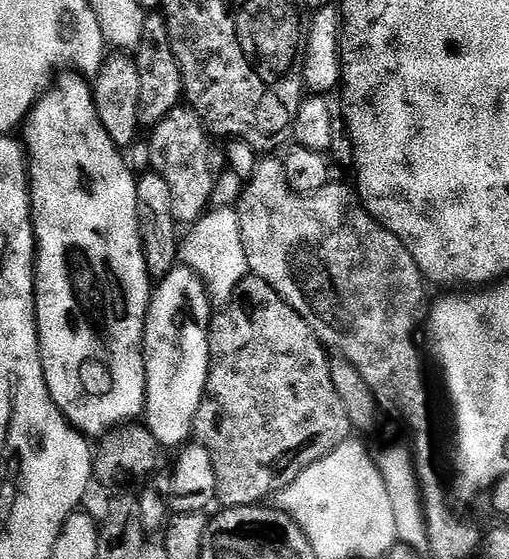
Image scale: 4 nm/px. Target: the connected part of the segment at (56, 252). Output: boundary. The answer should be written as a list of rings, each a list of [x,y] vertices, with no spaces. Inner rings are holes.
[[[66,69],[53,80],[47,90],[31,108],[24,120],[24,150],[28,160],[30,180],[30,218],[34,220],[34,242],[36,262],[34,265],[34,317],[38,321],[38,348],[44,369],[44,381],[50,390],[52,401],[70,426],[87,437],[101,437],[119,424],[134,421],[143,414],[146,405],[146,353],[142,349],[146,314],[150,308],[152,278],[145,265],[145,250],[142,247],[141,227],[137,215],[136,175],[125,164],[125,157],[119,147],[108,137],[107,130],[100,123],[94,104],[94,89],[87,76],[74,69]]]

